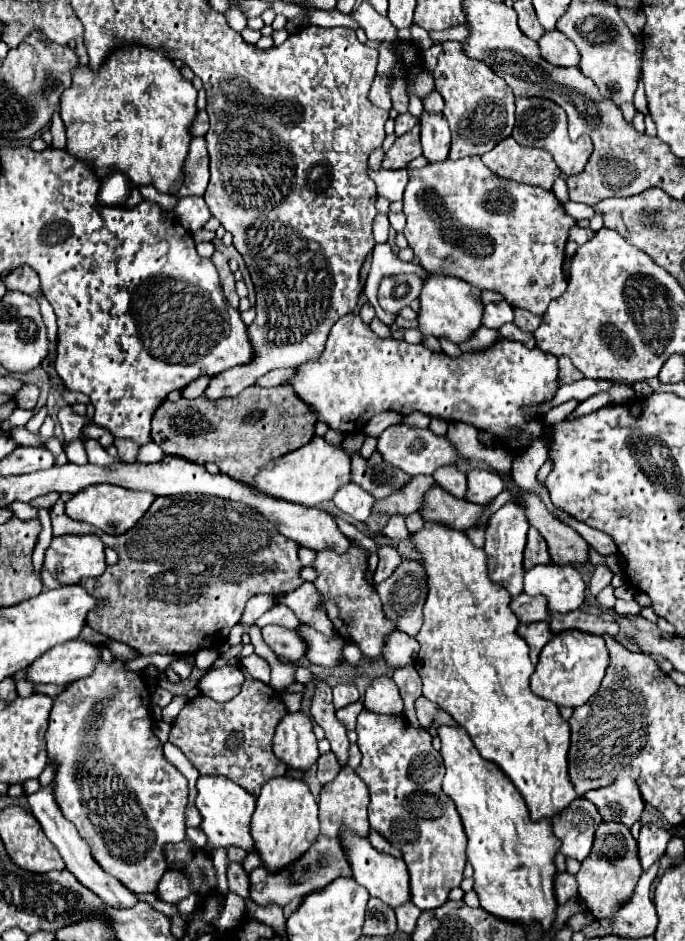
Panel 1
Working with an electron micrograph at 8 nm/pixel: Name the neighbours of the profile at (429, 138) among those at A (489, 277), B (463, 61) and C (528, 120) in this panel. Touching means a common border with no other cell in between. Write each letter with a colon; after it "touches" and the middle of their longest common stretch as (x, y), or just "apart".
A: touches (437, 161)
B: touches (449, 131)
C: apart

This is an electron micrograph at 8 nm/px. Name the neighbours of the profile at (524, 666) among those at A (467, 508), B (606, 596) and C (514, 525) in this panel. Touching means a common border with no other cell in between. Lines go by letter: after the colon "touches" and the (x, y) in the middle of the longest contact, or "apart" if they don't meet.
A: touches (445, 524)
B: apart
C: touches (491, 578)

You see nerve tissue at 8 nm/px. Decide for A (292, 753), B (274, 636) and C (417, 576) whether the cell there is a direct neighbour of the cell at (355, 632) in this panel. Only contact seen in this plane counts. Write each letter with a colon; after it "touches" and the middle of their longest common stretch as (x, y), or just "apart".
A: apart
B: apart
C: touches (382, 609)

